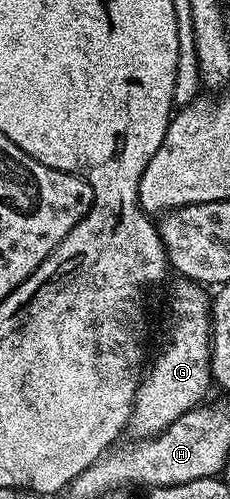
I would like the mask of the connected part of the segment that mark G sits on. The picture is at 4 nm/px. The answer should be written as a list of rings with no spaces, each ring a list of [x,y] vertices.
[[[186,279],[176,280],[176,285],[171,289],[171,318],[167,321],[167,338],[163,341],[163,346],[159,349],[159,354],[155,357],[155,362],[150,362],[149,368],[146,370],[145,376],[139,383],[139,390],[135,396],[135,406],[131,412],[131,419],[129,422],[130,432],[135,432],[134,436],[139,439],[146,439],[148,437],[154,437],[156,433],[161,433],[163,430],[168,429],[171,424],[177,419],[181,419],[181,415],[185,415],[191,409],[196,408],[204,400],[203,397],[207,393],[207,388],[212,388],[213,378],[211,375],[211,302],[212,298],[209,296],[208,290],[204,286],[189,281]]]

